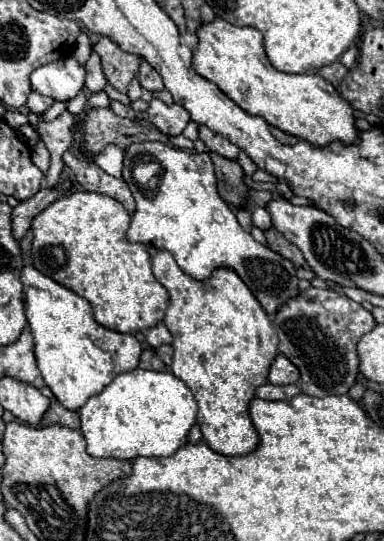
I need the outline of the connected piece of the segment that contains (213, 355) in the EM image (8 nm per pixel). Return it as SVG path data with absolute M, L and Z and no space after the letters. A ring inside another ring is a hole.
M156 251L152 259L152 271L170 295L170 305L164 317L164 325L174 337L174 357L170 369L180 381L186 383L198 403L198 425L206 445L226 457L248 455L256 451L260 437L250 421L248 407L254 399L256 389L268 381L268 369L278 355L278 337L268 315L254 299L250 289L230 269L216 269L210 279L196 281L182 273L182 269L176 265L174 257L168 251Z

